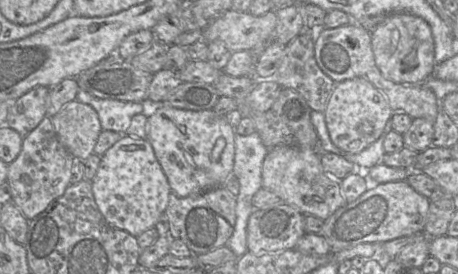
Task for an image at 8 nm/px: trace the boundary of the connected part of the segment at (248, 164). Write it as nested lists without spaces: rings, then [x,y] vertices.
[[[255,131],[248,136],[235,133],[235,158],[233,175],[240,183],[237,196],[236,223],[228,246],[239,258],[247,251],[247,224],[254,212],[253,196],[262,188],[262,168],[269,149]]]

